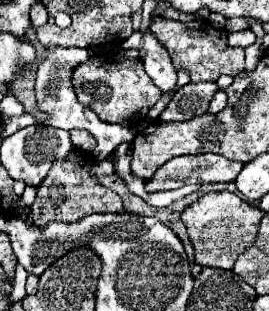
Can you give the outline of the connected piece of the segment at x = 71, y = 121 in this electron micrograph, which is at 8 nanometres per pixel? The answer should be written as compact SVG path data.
M48 48L48 56L40 62L38 72L36 72L36 98L38 98L38 108L50 116L48 118L50 126L62 128L62 130L90 132L98 142L98 146L94 148L94 158L104 160L114 152L114 148L120 142L132 142L134 130L124 128L122 124L108 124L108 122L100 120L90 108L82 106L76 100L76 94L72 90L72 70L78 64L82 64L84 60L90 60L92 56L94 56L94 50L90 50L90 48Z

